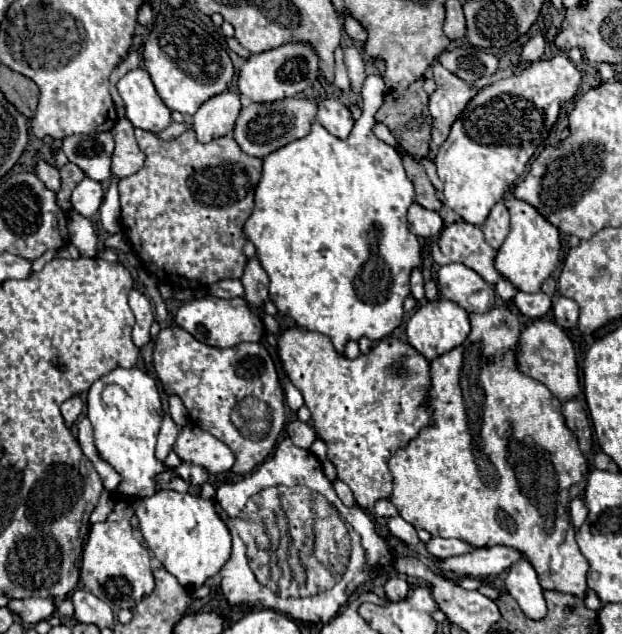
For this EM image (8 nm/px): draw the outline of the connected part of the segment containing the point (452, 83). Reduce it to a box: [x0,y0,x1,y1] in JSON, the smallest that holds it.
[429,63,477,145]

